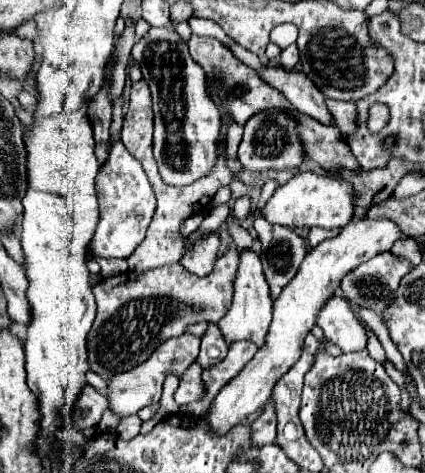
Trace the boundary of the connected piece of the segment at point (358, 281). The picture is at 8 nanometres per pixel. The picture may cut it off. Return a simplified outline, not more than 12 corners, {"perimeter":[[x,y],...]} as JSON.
{"perimeter":[[381,252],[343,278],[343,296],[381,314],[407,260]]}

